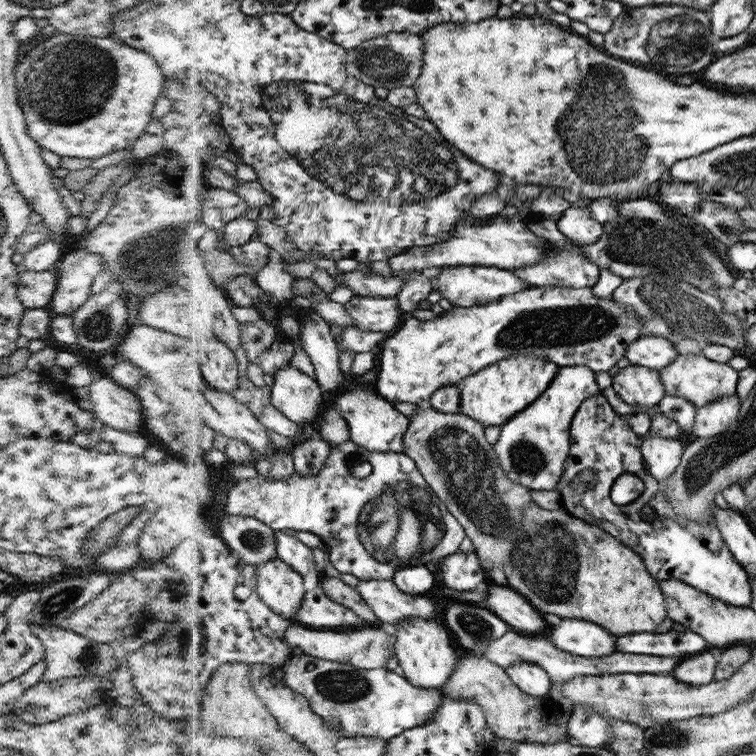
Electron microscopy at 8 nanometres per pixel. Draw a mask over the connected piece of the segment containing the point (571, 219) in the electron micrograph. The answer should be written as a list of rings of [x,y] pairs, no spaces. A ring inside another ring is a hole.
[[[588,206],[567,208],[556,224],[568,239],[581,246],[594,244],[604,232],[603,224],[592,219]]]

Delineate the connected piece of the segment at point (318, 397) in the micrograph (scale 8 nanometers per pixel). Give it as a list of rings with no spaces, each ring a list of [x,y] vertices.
[[[291,363],[274,377],[273,404],[286,416],[300,425],[321,417],[325,391],[317,378]]]

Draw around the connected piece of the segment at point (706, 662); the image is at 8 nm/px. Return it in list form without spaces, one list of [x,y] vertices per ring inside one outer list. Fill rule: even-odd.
[[[722,647],[709,648],[707,651],[687,658],[674,670],[672,676],[690,685],[705,685],[714,681],[716,664],[725,652]]]

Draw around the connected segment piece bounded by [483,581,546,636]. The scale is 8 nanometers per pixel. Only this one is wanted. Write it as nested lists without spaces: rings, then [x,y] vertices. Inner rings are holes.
[[[487,581],[488,597],[484,608],[492,611],[500,620],[509,624],[517,632],[528,632],[529,636],[542,634],[546,622],[532,608],[532,603],[522,598],[515,589]]]

